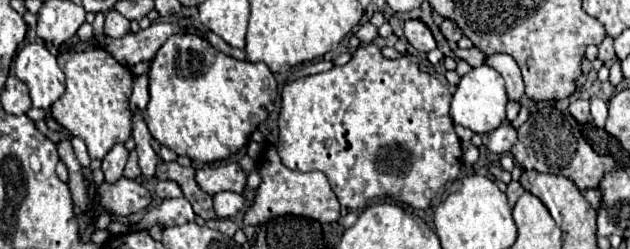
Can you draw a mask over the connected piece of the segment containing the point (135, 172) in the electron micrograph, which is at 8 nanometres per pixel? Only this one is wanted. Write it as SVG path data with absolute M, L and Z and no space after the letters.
M136 150L130 152L130 158L128 158L128 164L124 168L124 176L126 178L132 178L136 180L140 176L140 168L138 168L138 156L136 156Z

